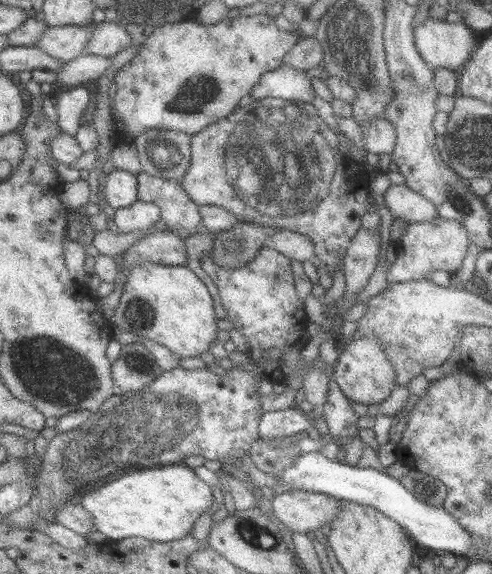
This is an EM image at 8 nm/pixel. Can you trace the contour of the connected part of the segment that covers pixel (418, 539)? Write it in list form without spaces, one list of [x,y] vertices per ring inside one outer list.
[[[308,451],[299,456],[295,465],[288,466],[275,477],[278,484],[283,484],[287,488],[321,493],[337,500],[345,499],[352,503],[372,506],[399,524],[418,550],[431,549],[442,554],[452,553],[456,557],[463,557],[472,552],[472,536],[442,505],[433,506],[419,500],[399,480],[387,473],[369,467],[347,466],[335,460],[328,460],[319,451]]]

